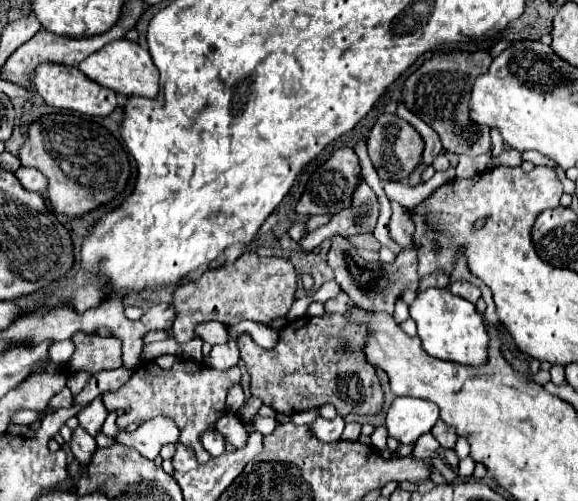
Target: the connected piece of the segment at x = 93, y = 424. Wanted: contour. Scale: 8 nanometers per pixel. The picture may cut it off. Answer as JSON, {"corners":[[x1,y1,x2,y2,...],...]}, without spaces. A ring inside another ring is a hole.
{"corners":[[101,397,93,399,93,401,85,407,85,411,81,411,81,413,77,415,79,425,81,425,91,437,97,437,97,433,101,431,103,423,105,423,105,417,107,417,107,409,105,409]]}

